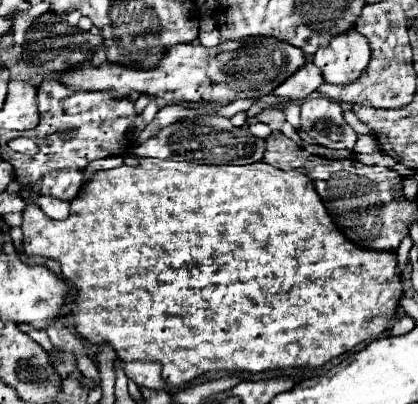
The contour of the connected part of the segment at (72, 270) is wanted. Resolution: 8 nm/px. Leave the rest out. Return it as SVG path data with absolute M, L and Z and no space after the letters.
M142 159L140 165L122 165L104 173L94 173L84 181L80 193L70 203L70 217L64 221L48 219L36 203L28 203L22 215L24 251L56 259L62 265L62 277L74 291L72 315L74 327L82 339L92 345L108 343L120 361L150 359L162 363L162 379L172 387L190 383L192 379L210 371L237 371L260 373L283 370L288 367L322 367L324 363L352 351L356 345L372 341L382 335L396 315L402 299L402 281L396 275L396 253L366 251L350 241L336 229L326 213L314 183L298 169L282 171L264 161L250 165L206 165L172 159Z

